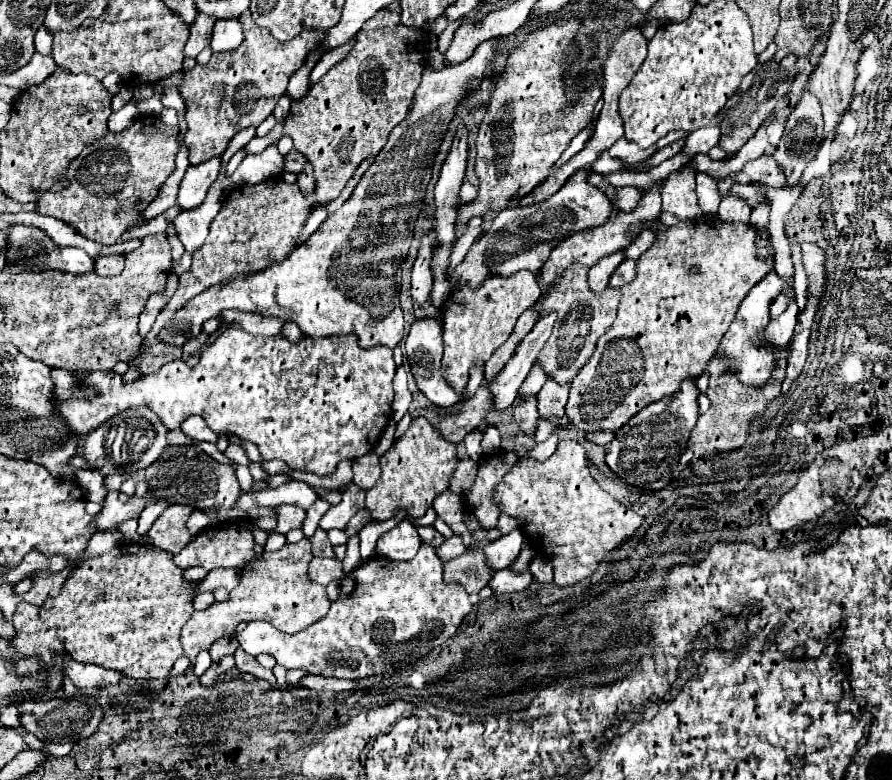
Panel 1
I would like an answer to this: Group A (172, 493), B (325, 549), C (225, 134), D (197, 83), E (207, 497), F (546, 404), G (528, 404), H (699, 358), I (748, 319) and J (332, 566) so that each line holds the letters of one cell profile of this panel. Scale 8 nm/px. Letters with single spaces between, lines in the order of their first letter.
A E
B
C D
F
G
H
I
J

